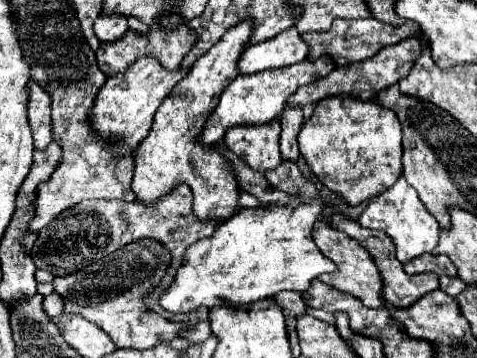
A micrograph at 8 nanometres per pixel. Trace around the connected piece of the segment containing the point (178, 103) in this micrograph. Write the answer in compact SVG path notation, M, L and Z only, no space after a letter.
M248 23L232 27L212 51L204 53L194 65L192 71L172 89L168 99L160 105L154 115L154 125L148 137L136 149L134 159L134 179L132 191L140 203L156 203L176 185L186 183L194 193L194 213L198 219L218 219L224 221L236 211L240 189L236 187L236 177L228 167L228 161L222 153L212 147L202 147L196 137L200 135L210 111L216 109L216 103L226 89L226 79L236 79L236 63L244 51L244 39L248 39Z

